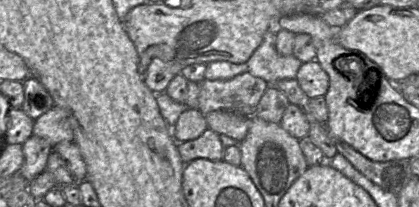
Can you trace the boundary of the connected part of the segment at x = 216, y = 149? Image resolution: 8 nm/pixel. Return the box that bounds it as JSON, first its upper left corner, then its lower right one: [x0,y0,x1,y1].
[177,128,224,164]

